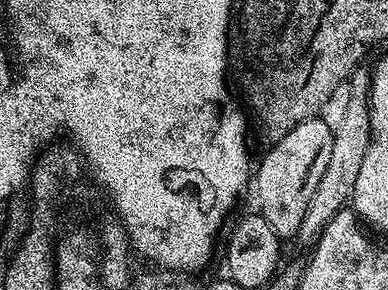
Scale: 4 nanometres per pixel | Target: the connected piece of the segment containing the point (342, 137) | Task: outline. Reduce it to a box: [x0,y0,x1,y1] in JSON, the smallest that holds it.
[295,73,369,244]

